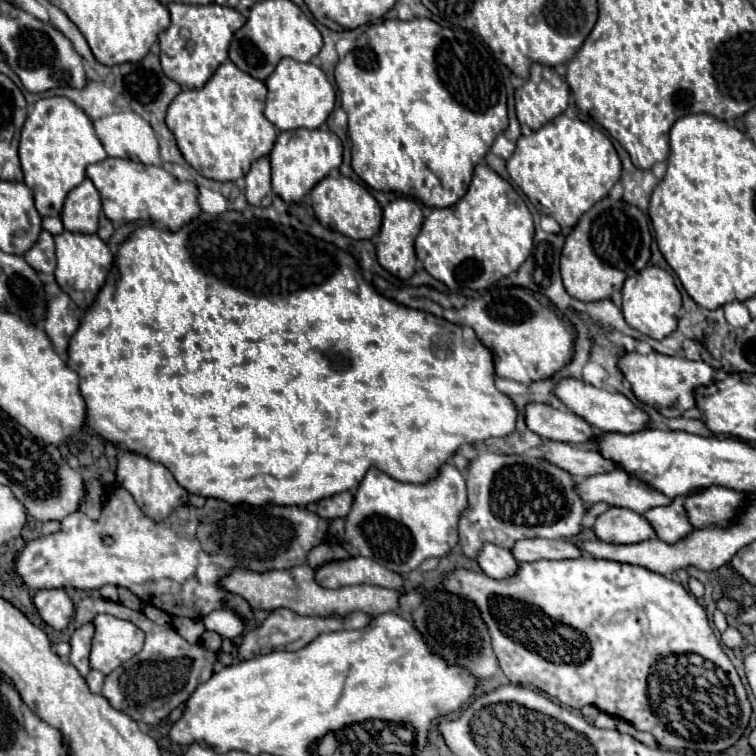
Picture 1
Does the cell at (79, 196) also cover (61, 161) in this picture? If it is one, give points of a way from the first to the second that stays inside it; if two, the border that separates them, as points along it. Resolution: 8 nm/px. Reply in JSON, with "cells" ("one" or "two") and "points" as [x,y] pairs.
{"cells":"two","points":[[60,216],[68,193],[87,178]]}

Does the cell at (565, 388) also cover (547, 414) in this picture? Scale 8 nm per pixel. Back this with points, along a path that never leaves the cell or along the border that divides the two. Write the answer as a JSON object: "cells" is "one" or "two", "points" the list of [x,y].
{"cells":"two","points":[[558,402],[562,406],[570,409],[570,411],[578,415],[578,417],[582,417],[582,419],[585,419],[594,429],[597,429],[600,433]]}

